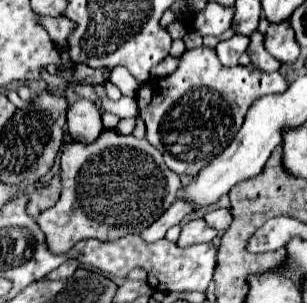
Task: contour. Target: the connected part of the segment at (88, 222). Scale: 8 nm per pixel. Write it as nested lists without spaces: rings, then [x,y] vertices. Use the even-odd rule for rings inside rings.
[[[102,131],[90,145],[72,141],[64,147],[62,195],[54,207],[36,217],[36,223],[52,253],[68,253],[78,241],[88,237],[116,241],[152,225],[174,203],[180,185],[180,175],[164,165],[160,151],[148,139]],[[144,181],[150,187],[144,187]]]

